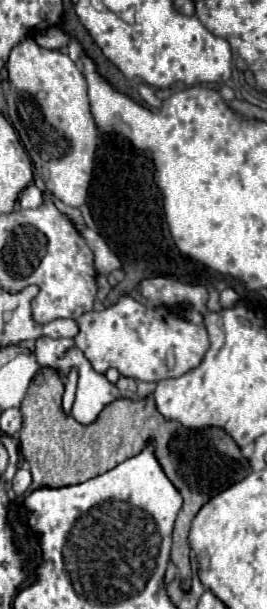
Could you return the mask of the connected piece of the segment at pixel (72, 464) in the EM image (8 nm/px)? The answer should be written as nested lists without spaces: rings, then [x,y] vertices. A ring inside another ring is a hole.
[[[39,370],[37,376],[33,378],[29,390],[27,390],[27,396],[21,402],[23,426],[21,426],[21,432],[19,432],[19,446],[21,446],[23,458],[29,460],[29,466],[31,466],[31,474],[33,474],[31,492],[35,488],[63,488],[67,484],[81,484],[83,480],[95,478],[103,472],[109,472],[111,468],[115,468],[115,464],[121,464],[123,460],[127,460],[131,456],[137,456],[143,450],[143,444],[147,444],[147,440],[151,440],[155,444],[155,458],[159,460],[165,476],[175,484],[175,488],[183,496],[183,508],[181,508],[181,512],[175,520],[175,530],[173,530],[171,562],[179,570],[181,588],[185,592],[189,592],[191,590],[191,566],[189,566],[187,534],[189,534],[189,528],[191,528],[191,520],[195,518],[199,508],[203,504],[207,504],[207,500],[211,500],[217,492],[233,486],[235,482],[243,480],[249,474],[249,462],[243,456],[241,448],[231,440],[231,436],[227,436],[225,432],[217,430],[217,428],[197,432],[197,430],[183,428],[177,422],[167,422],[157,412],[153,398],[145,398],[145,400],[127,400],[127,398],[123,398],[123,400],[117,400],[101,412],[101,416],[97,418],[95,424],[81,426],[71,416],[63,414],[61,396],[63,396],[63,382],[61,382],[59,374],[55,370]]]

